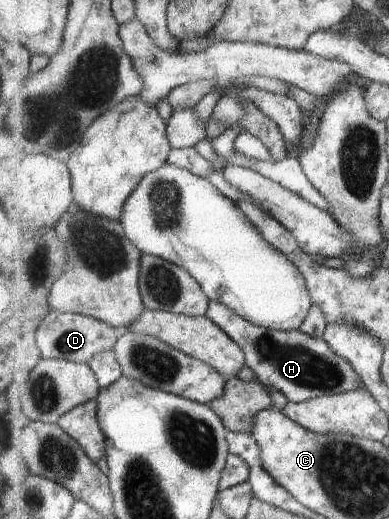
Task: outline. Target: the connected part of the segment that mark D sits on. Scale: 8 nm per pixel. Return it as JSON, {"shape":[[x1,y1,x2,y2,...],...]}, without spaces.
{"shape":[[51,311,41,322,36,332,36,344,42,359,60,359,73,363,89,364,97,354,113,350,119,341,122,331,105,322,76,313]]}

